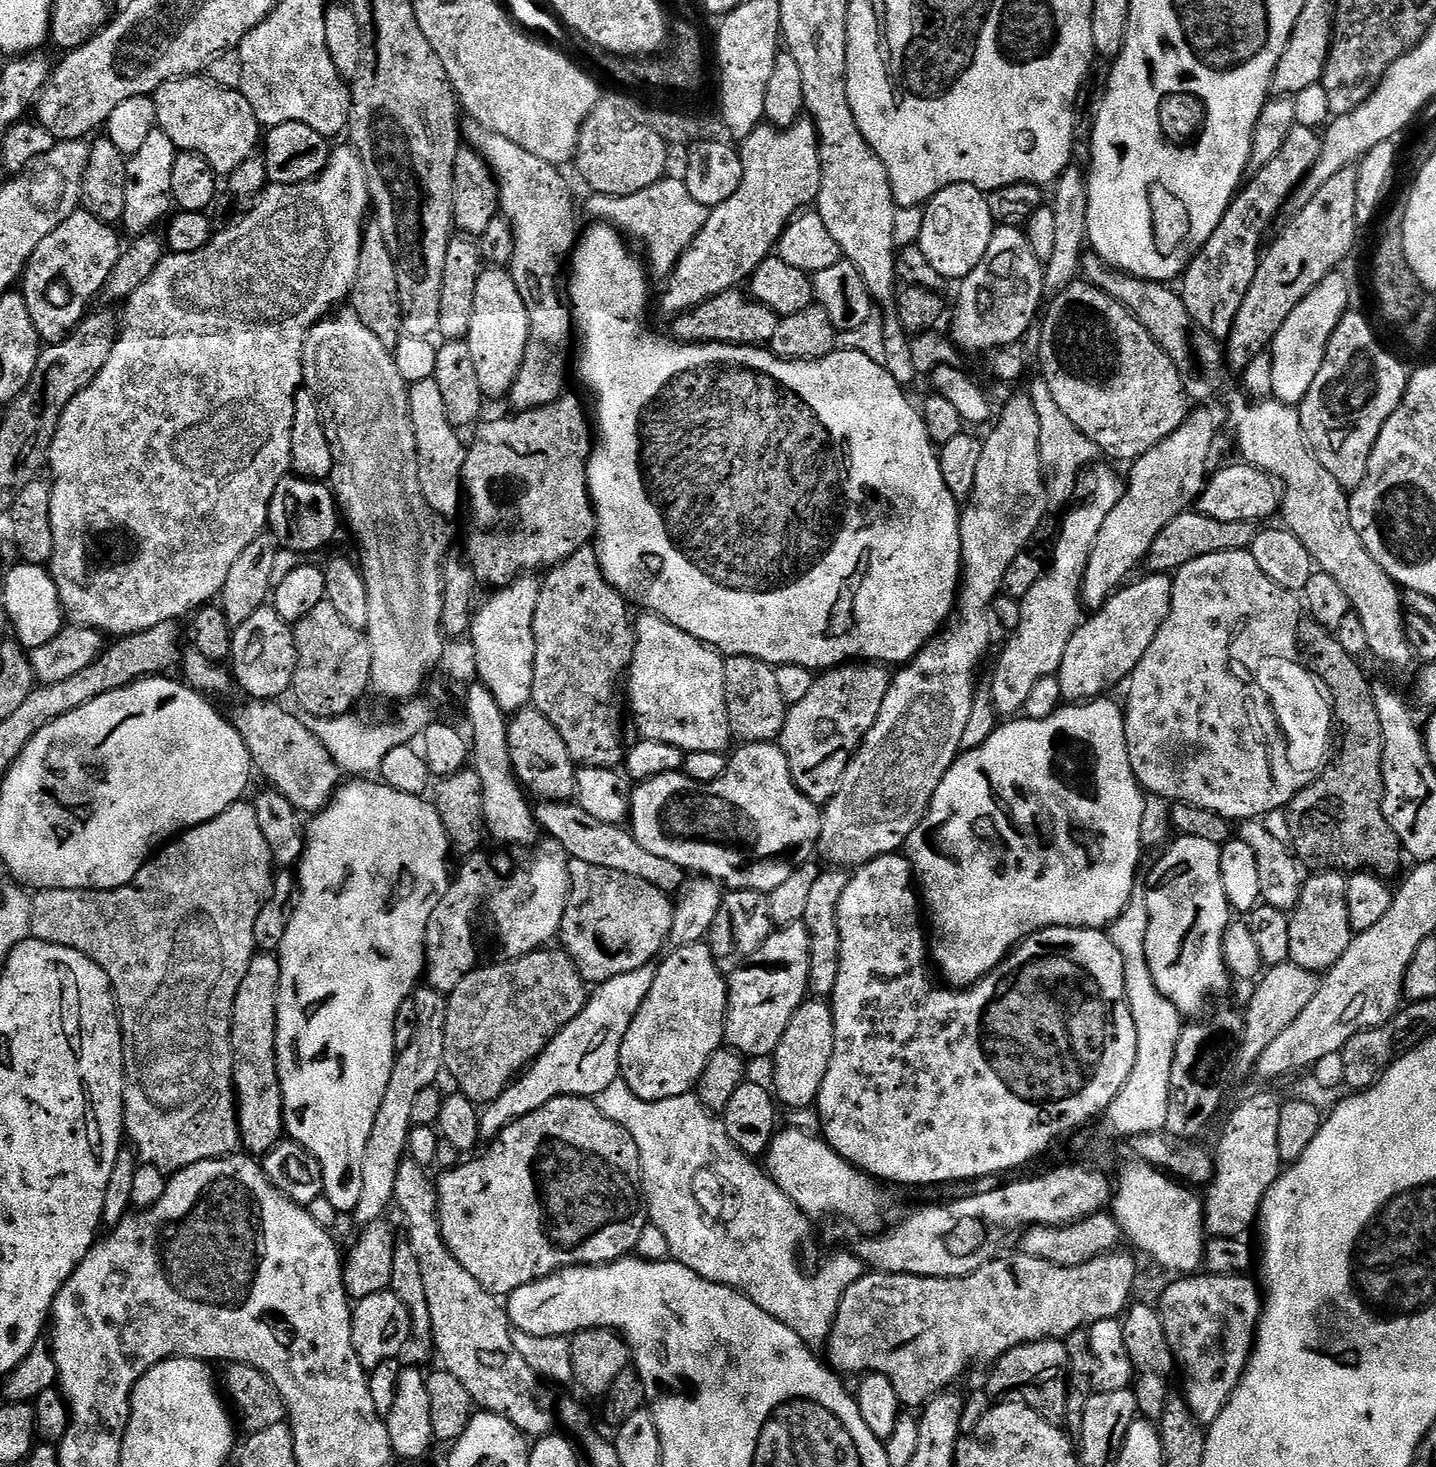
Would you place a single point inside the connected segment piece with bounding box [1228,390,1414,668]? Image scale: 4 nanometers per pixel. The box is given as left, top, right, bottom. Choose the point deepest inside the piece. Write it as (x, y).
(1270, 436)

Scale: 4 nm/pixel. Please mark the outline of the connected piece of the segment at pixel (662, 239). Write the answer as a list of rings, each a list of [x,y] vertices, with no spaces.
[[[665,178],[646,190],[638,190],[638,194],[625,196],[589,195],[588,212],[596,222],[607,222],[619,228],[625,237],[633,241],[640,240],[644,247],[647,267],[653,277],[667,278],[672,275],[682,254],[698,238],[702,226],[706,226],[706,218],[710,211],[702,202],[698,202],[686,190],[683,179]]]

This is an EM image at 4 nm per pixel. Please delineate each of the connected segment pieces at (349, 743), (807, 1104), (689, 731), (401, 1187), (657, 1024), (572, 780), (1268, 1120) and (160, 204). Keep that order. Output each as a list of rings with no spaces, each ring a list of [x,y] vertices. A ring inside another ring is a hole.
[[[413,698],[401,707],[404,709],[401,710],[397,720],[388,720],[385,724],[367,724],[366,721],[359,720],[356,714],[335,716],[334,718],[305,715],[303,721],[306,730],[310,730],[314,734],[314,738],[318,738],[318,742],[322,742],[322,746],[326,746],[326,750],[330,750],[330,758],[334,758],[341,773],[352,778],[368,778],[379,773],[382,758],[386,758],[386,754],[390,754],[390,750],[403,744],[412,744],[415,736],[416,739],[423,737],[424,731],[434,720],[431,708],[433,705],[428,704],[423,704],[420,698]]]
[[[808,998],[790,1018],[782,1042],[770,1057],[774,1096],[788,1110],[811,1109],[822,1090],[826,1070],[830,1070],[830,1058],[834,1054],[834,1018],[832,1005],[820,998]]]
[[[644,614],[634,624],[632,663],[626,673],[626,694],[632,698],[639,735],[678,746],[684,753],[706,750],[727,753],[734,737],[726,710],[725,657],[666,618]]]
[[[411,1158],[401,1159],[398,1166],[398,1178],[394,1178],[394,1204],[400,1207],[400,1216],[404,1219],[404,1228],[408,1231],[406,1242],[411,1245],[414,1254],[418,1257],[418,1266],[422,1270],[422,1282],[426,1282],[426,1302],[430,1306],[430,1322],[432,1323],[432,1342],[435,1355],[440,1356],[443,1371],[454,1374],[466,1390],[470,1390],[470,1398],[477,1409],[485,1412],[493,1412],[502,1418],[506,1418],[511,1424],[524,1433],[528,1438],[539,1438],[549,1435],[553,1431],[552,1416],[554,1420],[554,1408],[546,1397],[540,1396],[541,1377],[516,1345],[516,1336],[505,1305],[491,1292],[487,1292],[480,1285],[474,1274],[469,1274],[462,1262],[450,1254],[450,1250],[444,1245],[444,1239],[440,1237],[440,1203],[433,1177],[429,1169],[423,1168]]]
[[[707,943],[687,944],[685,948],[673,947],[671,951],[659,961],[654,986],[650,986],[646,1002],[642,1002],[638,1014],[634,1014],[634,1022],[630,1022],[630,1030],[620,1051],[619,1079],[624,1080],[640,1100],[665,1100],[689,1095],[697,1087],[699,1076],[706,1069],[710,1057],[725,1043],[724,1018],[728,1014],[725,973],[714,962]]]
[[[529,706],[509,719],[508,749],[516,779],[529,793],[532,791],[534,795],[540,796],[536,798],[541,801],[568,802],[575,797],[578,765],[572,759],[570,750],[566,750],[562,734],[554,730],[550,718],[546,718],[538,709]]]
[[[1256,1092],[1248,1096],[1228,1116],[1224,1129],[1220,1132],[1220,1141],[1214,1147],[1214,1171],[1206,1191],[1203,1193],[1204,1230],[1209,1237],[1243,1237],[1248,1227],[1257,1223],[1260,1207],[1266,1194],[1280,1177],[1282,1161],[1278,1154],[1278,1122],[1280,1121],[1281,1101],[1276,1101],[1268,1092]]]
[[[155,128],[146,136],[141,149],[125,161],[124,210],[120,220],[132,234],[153,229],[154,224],[161,219],[162,222],[173,211],[175,200],[171,175],[177,155],[178,149],[170,142],[169,136]]]

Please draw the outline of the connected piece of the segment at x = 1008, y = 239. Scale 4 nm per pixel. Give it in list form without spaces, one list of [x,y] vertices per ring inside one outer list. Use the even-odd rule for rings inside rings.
[[[1016,226],[995,229],[985,257],[959,285],[960,297],[956,300],[956,317],[952,320],[950,336],[968,352],[991,354],[1007,344],[1021,343],[1033,331],[1045,303],[1044,264],[1034,250],[1030,250],[1030,242],[1023,231],[1012,227]]]

